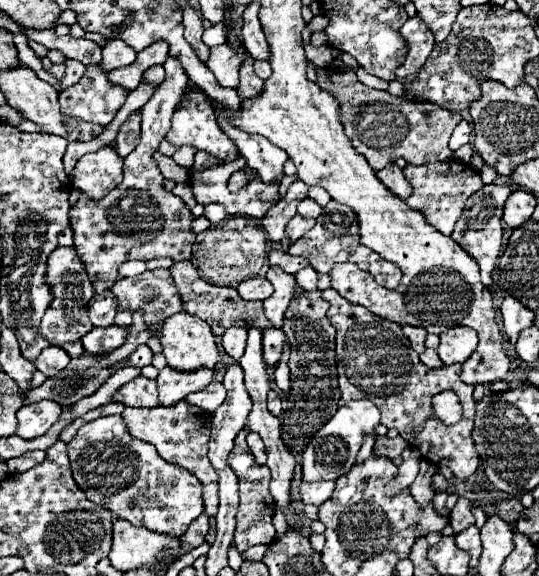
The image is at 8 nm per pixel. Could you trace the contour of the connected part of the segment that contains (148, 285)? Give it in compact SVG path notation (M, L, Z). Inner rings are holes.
M146 270L138 276L130 276L130 278L120 278L114 282L112 286L112 292L114 296L118 298L118 310L144 310L146 312L146 324L154 324L154 336L160 336L160 324L182 310L182 300L180 300L180 294L174 286L174 280L170 276L168 270Z

